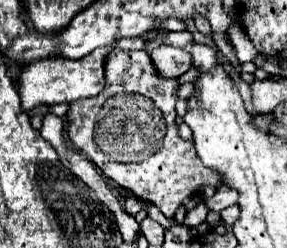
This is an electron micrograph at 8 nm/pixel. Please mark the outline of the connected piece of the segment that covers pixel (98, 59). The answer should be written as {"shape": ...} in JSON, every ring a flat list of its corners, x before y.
{"shape":[[100,47,88,53,84,59,44,59,44,63,30,63,24,67,18,81,22,109,30,111,42,103,56,105,96,97,104,89,104,59,112,49,114,47]]}

